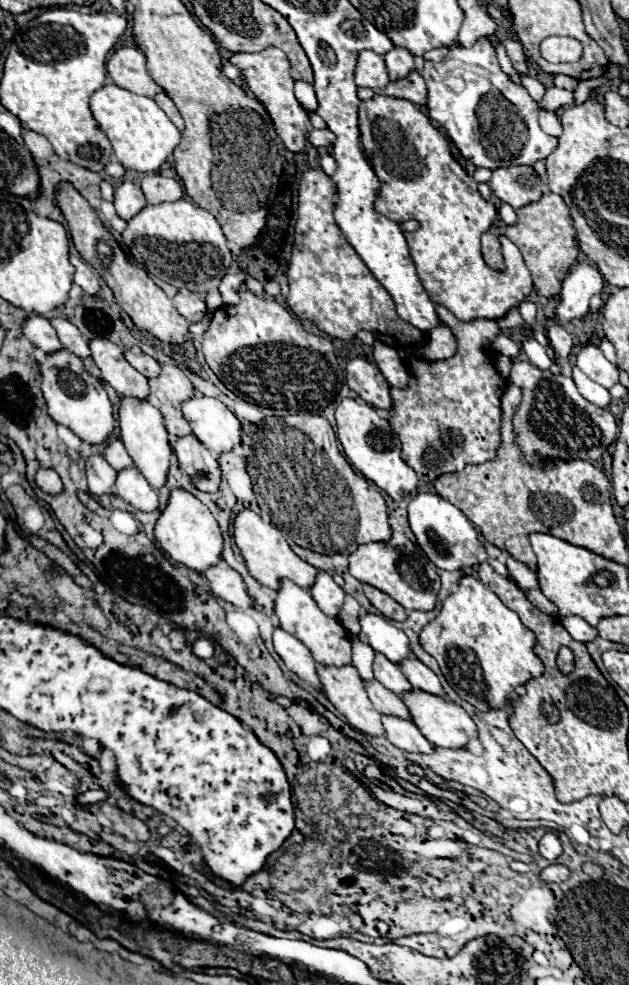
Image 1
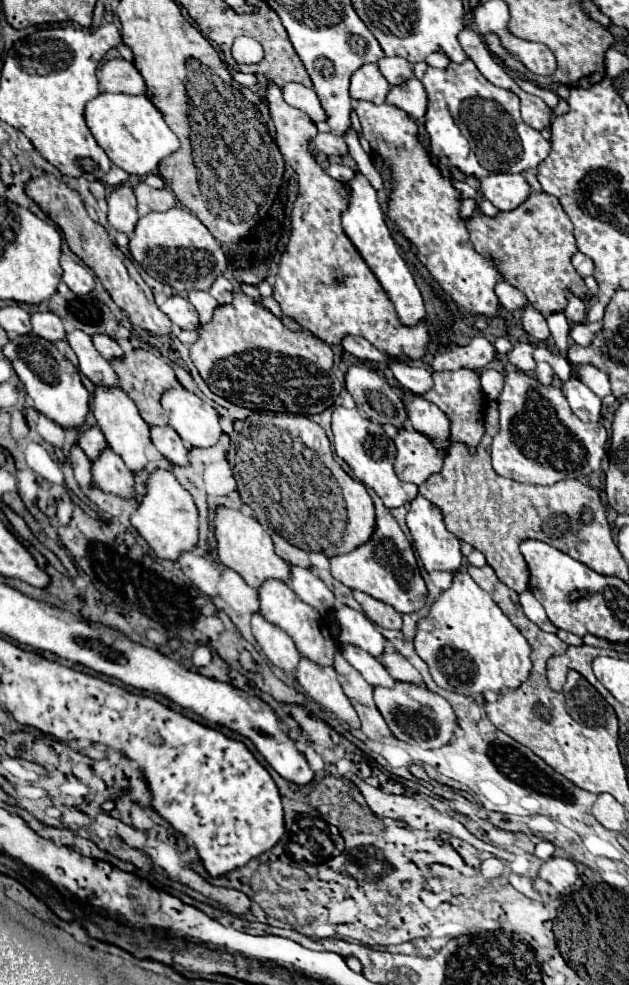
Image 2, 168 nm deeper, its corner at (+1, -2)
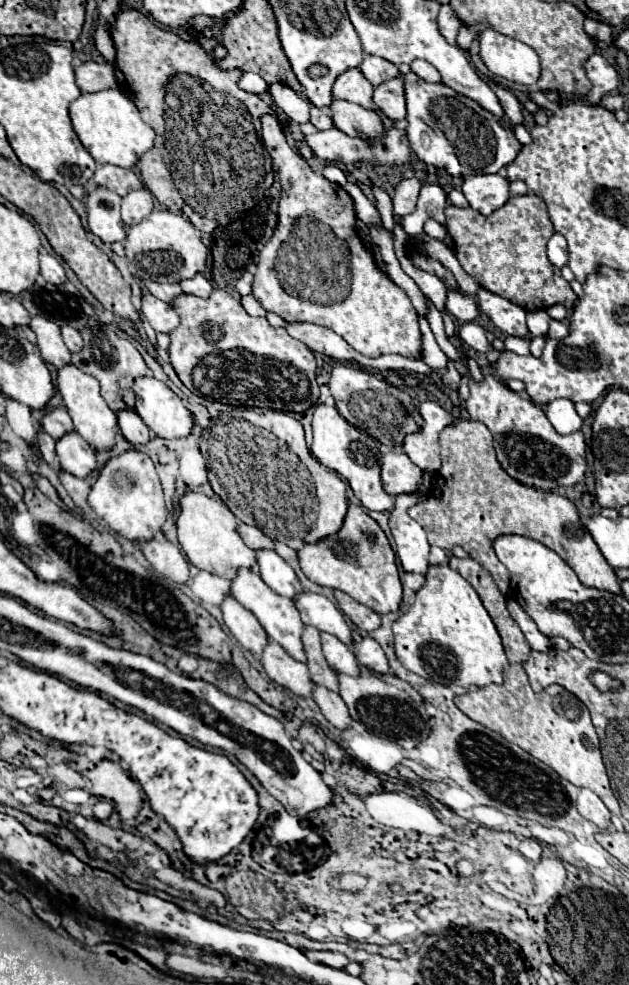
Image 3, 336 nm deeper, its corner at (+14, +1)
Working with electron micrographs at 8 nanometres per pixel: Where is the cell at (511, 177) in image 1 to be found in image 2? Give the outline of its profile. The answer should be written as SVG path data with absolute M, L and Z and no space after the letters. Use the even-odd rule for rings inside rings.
M489 174L481 180L481 192L499 210L513 210L529 198L531 188L523 174Z

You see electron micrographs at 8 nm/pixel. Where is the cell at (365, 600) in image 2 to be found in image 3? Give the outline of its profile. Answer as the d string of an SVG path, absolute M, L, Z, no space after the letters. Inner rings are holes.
M334 591L334 597L340 605L340 611L362 631L374 631L380 627L380 615L374 613L372 609L364 607L362 603L354 601L350 595L342 593L342 591Z

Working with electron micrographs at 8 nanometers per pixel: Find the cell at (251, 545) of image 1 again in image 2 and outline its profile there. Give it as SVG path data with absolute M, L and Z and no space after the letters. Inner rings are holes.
M219 506L217 514L215 514L215 538L217 538L219 562L225 564L227 568L239 572L251 588L257 590L269 578L289 582L291 564L275 554L275 546L271 542L271 530L265 528L263 524L259 524L255 518L249 518L249 516L241 514L239 510Z

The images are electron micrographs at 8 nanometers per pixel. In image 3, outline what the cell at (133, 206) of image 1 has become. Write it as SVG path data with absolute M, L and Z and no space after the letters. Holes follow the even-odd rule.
M96 187L86 201L88 227L104 243L126 239L126 227L120 219L120 197L104 187Z

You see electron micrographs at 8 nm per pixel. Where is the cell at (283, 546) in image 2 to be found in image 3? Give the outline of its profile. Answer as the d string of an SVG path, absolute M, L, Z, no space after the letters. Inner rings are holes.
M238 523L238 535L254 551L256 549L274 549L272 539L266 537L258 527L252 527L252 525L246 525L246 523Z

